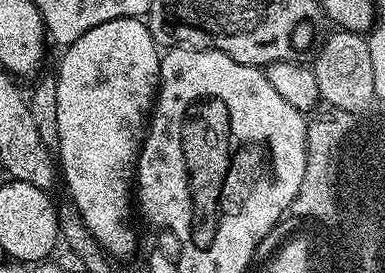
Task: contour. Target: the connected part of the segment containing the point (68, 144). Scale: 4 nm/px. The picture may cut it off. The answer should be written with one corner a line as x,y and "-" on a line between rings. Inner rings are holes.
142,18
114,19
105,21
89,33
85,33
70,47
62,52
63,60
59,63
59,73
56,78
57,91
57,124
60,130
60,147
57,152
57,163
61,168
61,179
67,182
67,191
70,203
75,206
77,213
83,218
83,224
96,242
99,243
103,251
108,256
131,255
135,251
135,231
131,228
131,207
133,211
133,180
137,175
137,160
141,150
141,140
145,135
145,128
149,123
149,116
153,110
153,104
157,94
157,84
159,82
159,61
161,58
160,48
155,42
155,38
149,33
146,22

